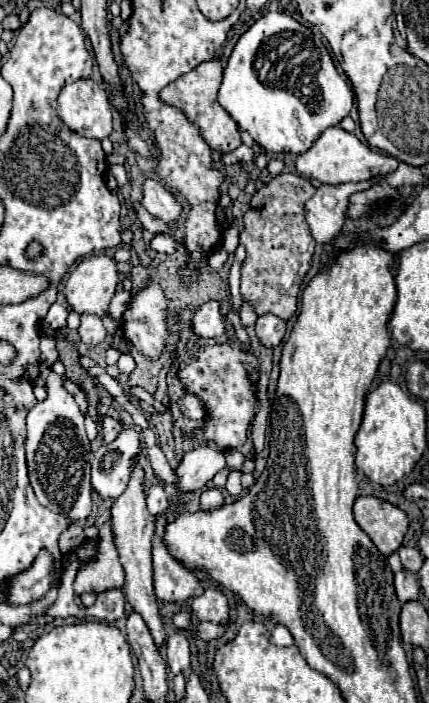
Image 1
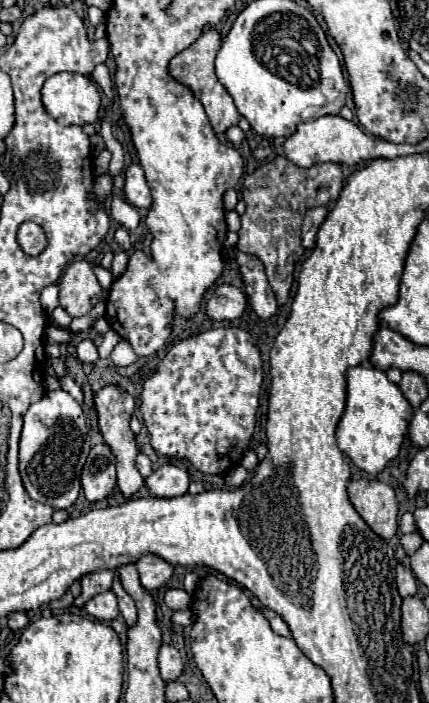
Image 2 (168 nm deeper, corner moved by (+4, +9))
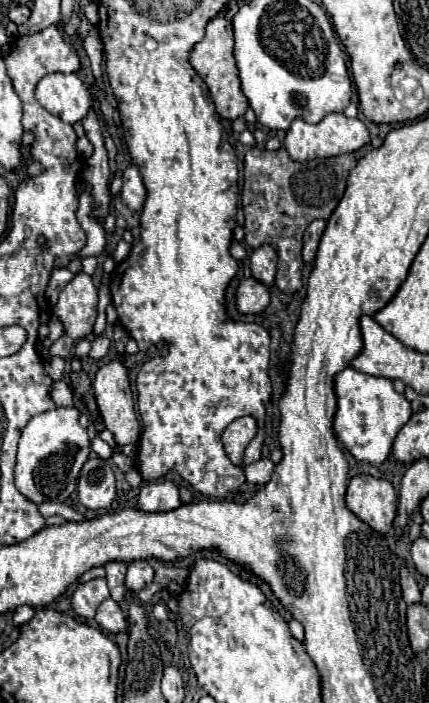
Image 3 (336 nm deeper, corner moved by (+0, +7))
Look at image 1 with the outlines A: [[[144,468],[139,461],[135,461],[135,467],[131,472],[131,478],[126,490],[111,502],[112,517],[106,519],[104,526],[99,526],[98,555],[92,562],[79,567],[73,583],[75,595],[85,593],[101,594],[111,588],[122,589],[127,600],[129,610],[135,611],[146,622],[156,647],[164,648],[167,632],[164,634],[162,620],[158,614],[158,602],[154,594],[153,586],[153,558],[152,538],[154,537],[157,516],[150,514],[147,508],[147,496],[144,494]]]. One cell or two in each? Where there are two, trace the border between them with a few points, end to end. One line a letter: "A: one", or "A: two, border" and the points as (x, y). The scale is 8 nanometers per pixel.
A: two, border (109, 519), (113, 533), (113, 542), (124, 574), (122, 588)

